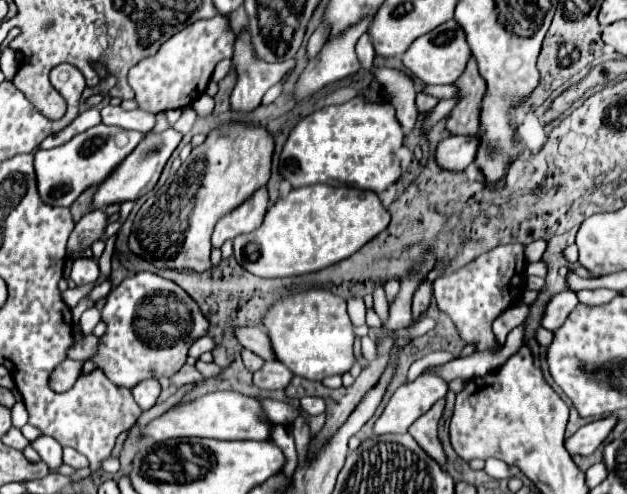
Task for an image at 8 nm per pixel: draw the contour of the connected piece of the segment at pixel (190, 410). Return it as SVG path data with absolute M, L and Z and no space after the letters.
M211 392L207 396L197 396L197 400L183 402L169 408L155 420L151 420L141 438L153 438L155 442L165 442L169 438L219 438L219 440L267 440L269 424L255 398L239 392Z

